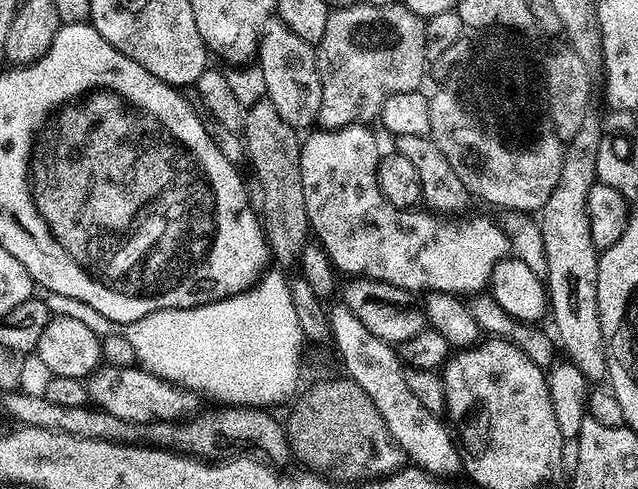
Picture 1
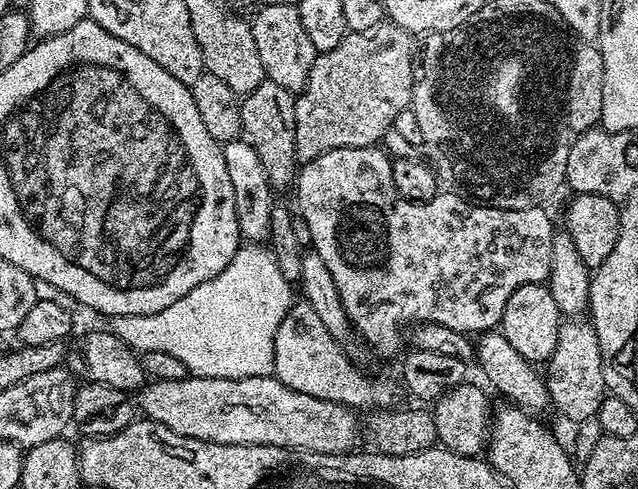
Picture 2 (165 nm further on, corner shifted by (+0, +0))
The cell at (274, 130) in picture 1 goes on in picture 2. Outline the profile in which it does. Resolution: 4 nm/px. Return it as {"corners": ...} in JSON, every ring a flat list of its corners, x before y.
{"corners":[[269,79,263,80,256,90,240,100,243,135,257,152,273,190,291,189,296,179,298,159,295,152,295,102,296,96,293,92]]}

